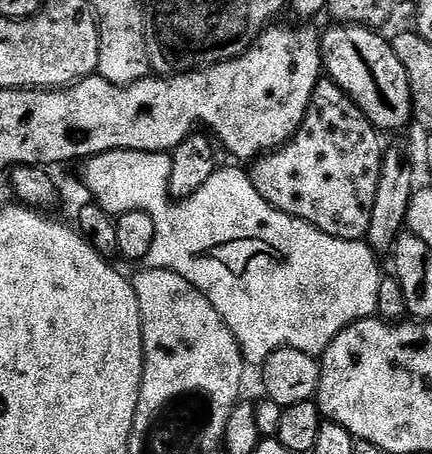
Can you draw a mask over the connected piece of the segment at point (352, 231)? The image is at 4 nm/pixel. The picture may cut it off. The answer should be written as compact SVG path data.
M322 77L301 129L290 142L262 155L253 164L252 178L258 190L286 214L309 219L332 235L362 239L370 230L380 186L382 135L347 92L333 79Z

